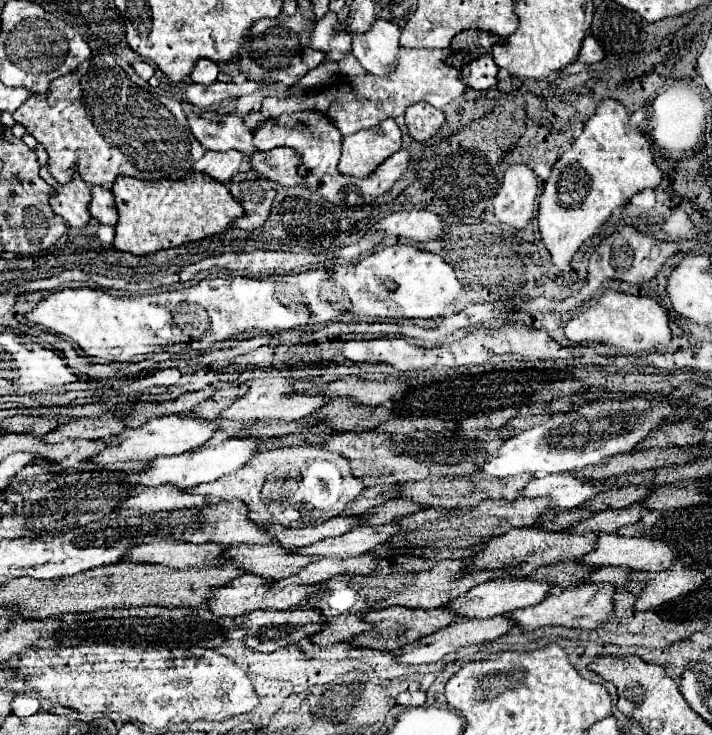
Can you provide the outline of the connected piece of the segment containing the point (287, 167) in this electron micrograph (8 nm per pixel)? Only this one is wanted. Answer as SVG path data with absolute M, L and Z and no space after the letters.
M281 147L281 149L257 153L257 155L251 155L249 163L259 175L263 175L263 177L267 177L279 185L291 187L291 185L301 183L299 173L297 173L299 157L293 149Z

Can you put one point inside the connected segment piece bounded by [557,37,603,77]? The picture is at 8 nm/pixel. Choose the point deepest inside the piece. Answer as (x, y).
(591, 51)

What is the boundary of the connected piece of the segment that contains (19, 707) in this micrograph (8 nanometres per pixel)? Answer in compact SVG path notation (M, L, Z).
M23 693L23 695L17 695L17 697L13 699L13 713L27 717L27 715L37 713L37 711L39 711L39 705L41 705L41 703L39 703L39 699L37 699L35 695Z

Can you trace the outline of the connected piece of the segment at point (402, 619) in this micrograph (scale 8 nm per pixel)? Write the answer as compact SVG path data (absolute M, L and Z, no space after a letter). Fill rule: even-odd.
M387 607L387 609L379 609L379 611L371 611L365 615L367 621L373 623L373 629L353 637L353 645L359 647L371 647L371 649L401 649L407 643L413 643L425 635L431 635L435 631L439 631L441 627L453 623L455 615L449 615L449 611L445 611L445 607L437 607L437 609L407 609L407 607Z

